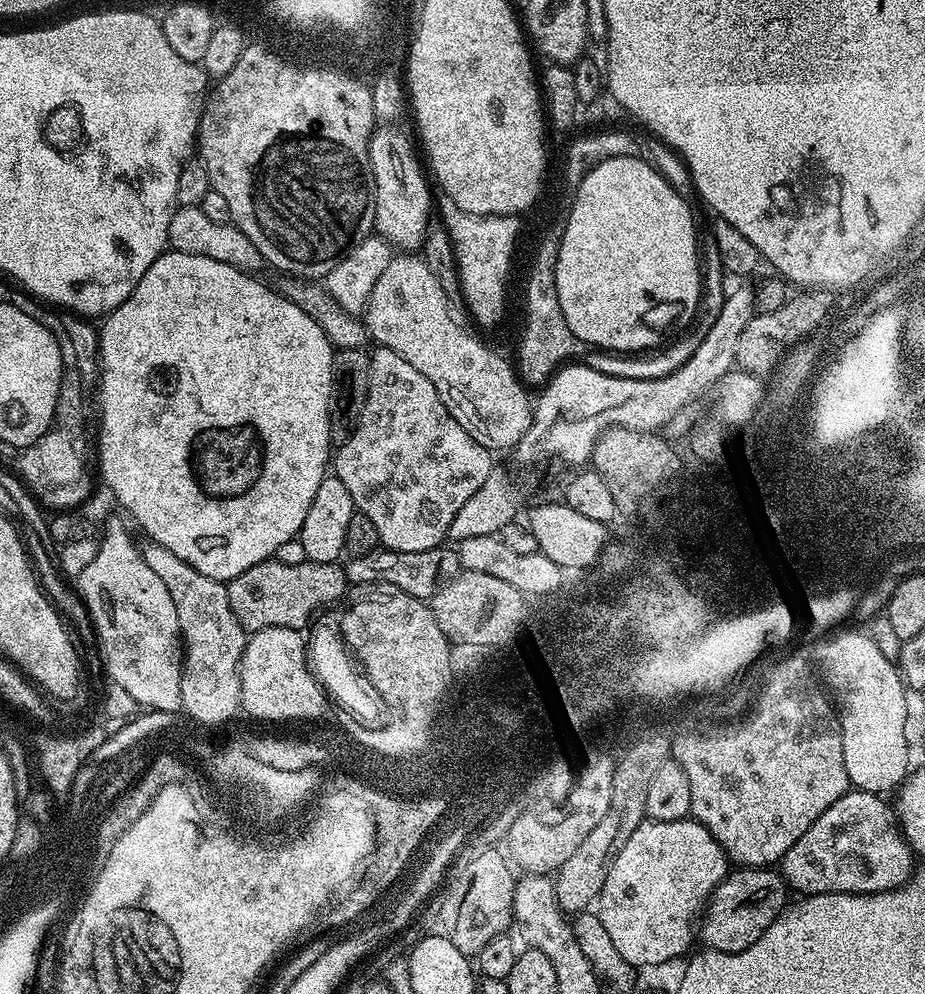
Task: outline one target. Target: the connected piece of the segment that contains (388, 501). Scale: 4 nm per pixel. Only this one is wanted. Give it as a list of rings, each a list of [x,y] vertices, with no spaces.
[[[373,347],[370,352],[366,406],[356,429],[334,452],[334,475],[350,490],[358,512],[366,514],[378,529],[381,545],[390,550],[430,550],[445,543],[450,522],[470,502],[471,496],[494,471],[493,453],[483,448],[446,410],[438,390],[423,374],[418,374],[406,358],[389,348]]]

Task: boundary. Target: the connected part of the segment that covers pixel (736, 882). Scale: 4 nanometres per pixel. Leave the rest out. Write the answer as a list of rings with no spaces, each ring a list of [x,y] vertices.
[[[741,868],[729,871],[708,899],[698,920],[698,940],[723,954],[746,952],[766,934],[790,900],[790,889],[779,871],[767,868]]]

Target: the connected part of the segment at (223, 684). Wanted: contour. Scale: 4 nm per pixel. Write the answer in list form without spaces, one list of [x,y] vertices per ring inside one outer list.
[[[145,543],[142,551],[146,566],[162,578],[166,591],[178,610],[178,626],[182,641],[180,674],[180,706],[197,725],[205,721],[225,721],[241,711],[240,659],[246,643],[246,629],[230,610],[228,589],[206,574],[198,574],[178,554],[170,554],[166,546]]]

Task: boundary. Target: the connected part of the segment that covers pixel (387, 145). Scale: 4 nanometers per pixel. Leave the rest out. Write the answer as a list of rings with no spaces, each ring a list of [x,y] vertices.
[[[396,126],[377,127],[368,143],[368,161],[372,167],[372,180],[376,183],[375,231],[397,249],[419,249],[430,227],[428,215],[434,212],[434,196],[432,200],[428,193],[429,177],[422,164],[420,169],[407,134],[399,132]]]

